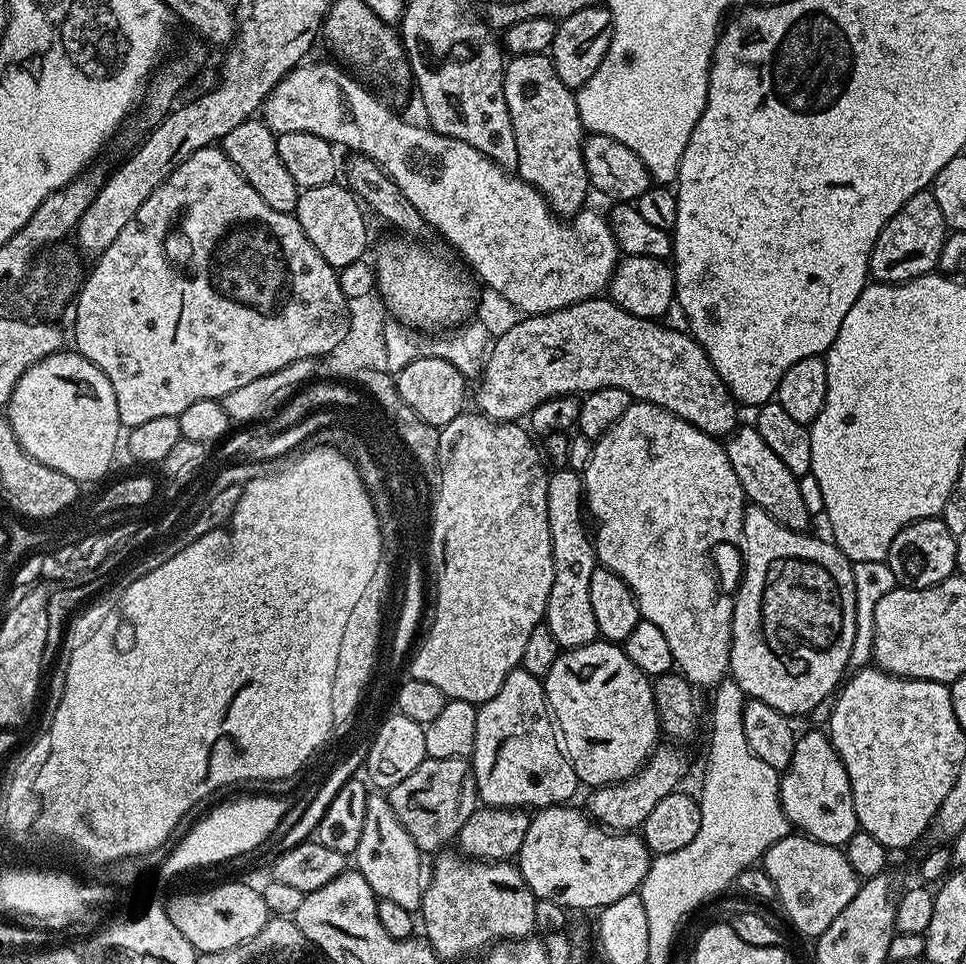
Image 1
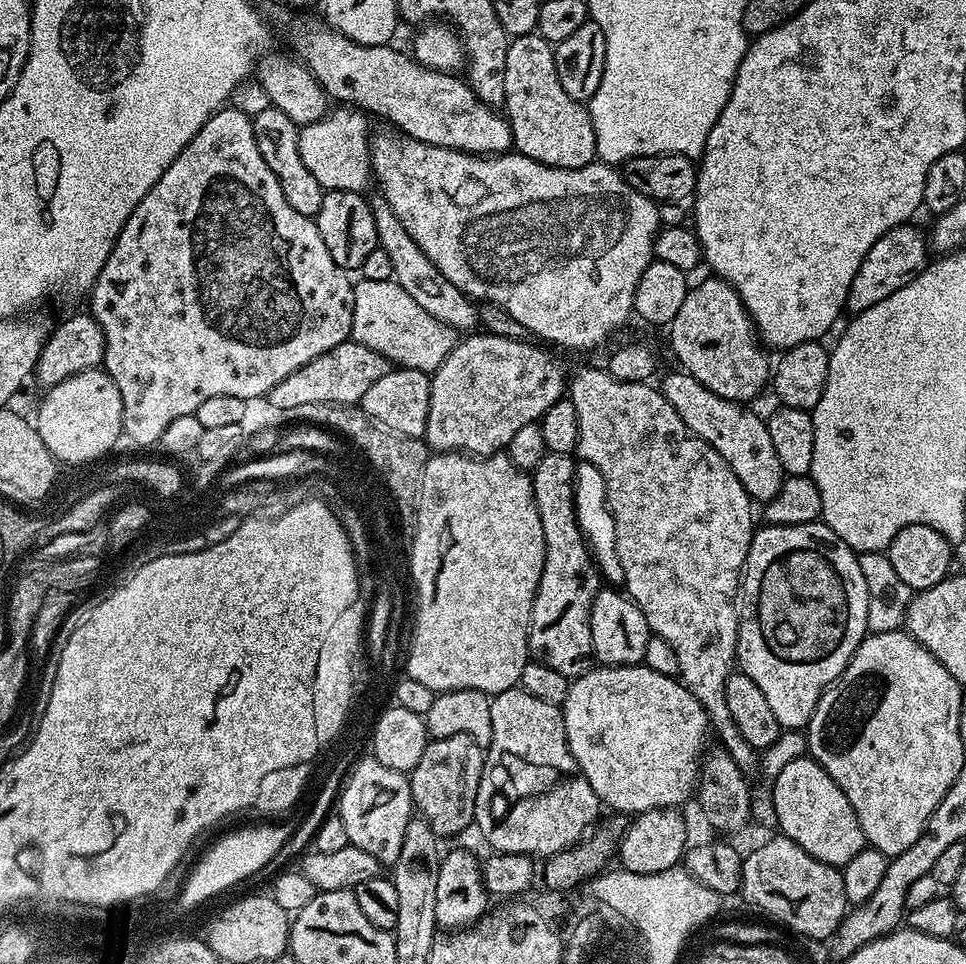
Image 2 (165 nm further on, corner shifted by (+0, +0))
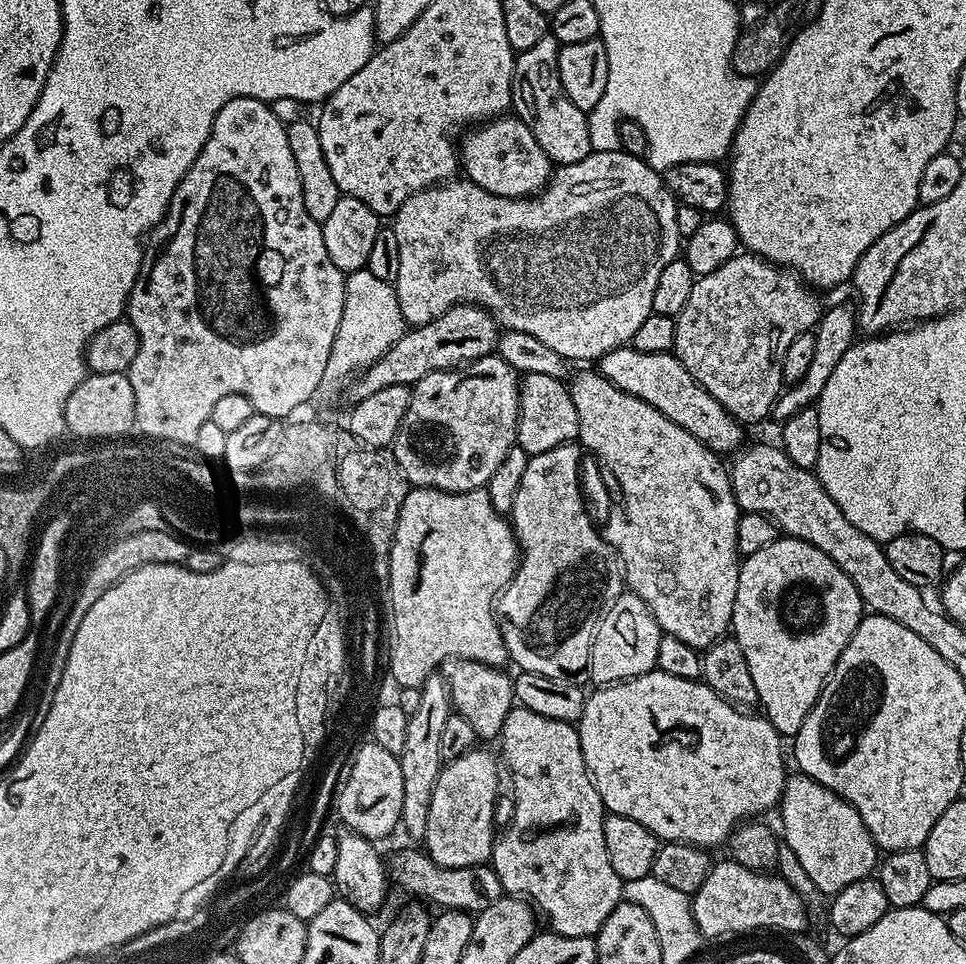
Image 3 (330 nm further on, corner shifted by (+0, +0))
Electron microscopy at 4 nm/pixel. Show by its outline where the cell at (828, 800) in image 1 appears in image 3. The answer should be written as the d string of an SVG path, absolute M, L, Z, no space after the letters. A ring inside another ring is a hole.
M795 775L785 779L780 795L778 813L784 823L782 840L794 850L818 892L835 894L850 886L850 882L869 879L878 864L878 849L858 810L809 776Z

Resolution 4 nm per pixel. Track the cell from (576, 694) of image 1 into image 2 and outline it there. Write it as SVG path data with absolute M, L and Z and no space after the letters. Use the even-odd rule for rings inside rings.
M643 663L592 666L589 672L583 672L569 683L562 711L570 750L601 805L609 804L616 814L684 806L688 795L697 791L700 751L704 739L710 736L707 710L677 677L658 674L658 670L650 670Z

